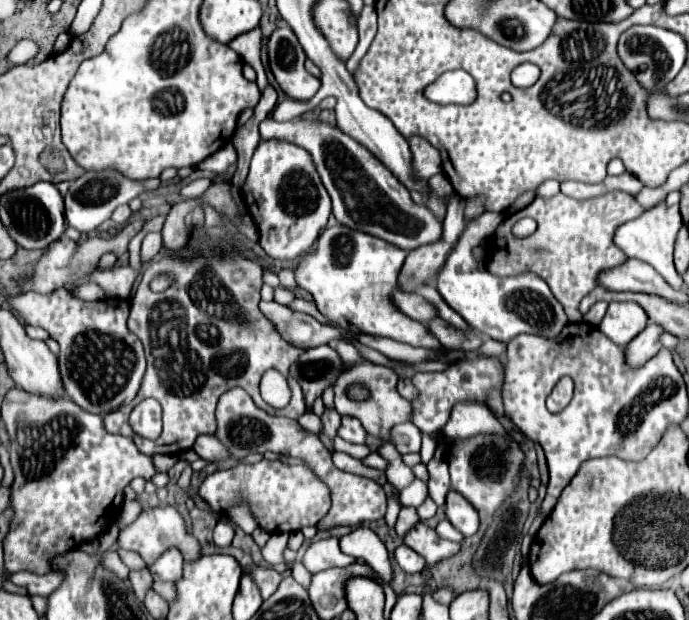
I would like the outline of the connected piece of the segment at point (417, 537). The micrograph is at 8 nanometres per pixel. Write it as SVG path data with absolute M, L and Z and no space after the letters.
M418 521L406 535L404 543L412 547L416 553L426 557L426 563L432 567L442 559L452 557L460 551L460 545L448 539L442 539L432 527L428 527L424 521Z

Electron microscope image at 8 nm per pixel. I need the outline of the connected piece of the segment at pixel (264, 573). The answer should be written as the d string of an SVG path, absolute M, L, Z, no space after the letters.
M256 567L256 569L252 571L252 577L254 577L254 581L258 583L258 587L260 587L264 599L268 599L268 597L278 589L280 581L282 581L284 577L288 577L288 575L290 575L290 569L286 569L284 573L278 573L276 569Z

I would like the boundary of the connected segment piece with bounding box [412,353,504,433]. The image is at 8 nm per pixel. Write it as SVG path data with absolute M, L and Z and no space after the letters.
M468 353L466 359L454 361L448 365L446 371L436 371L436 373L418 373L412 377L414 385L418 387L420 395L412 403L414 407L414 417L412 423L422 431L422 433L436 433L438 429L444 429L444 425L450 419L452 407L462 401L476 401L480 405L486 405L488 393L492 389L500 389L504 381L504 367L498 357L486 357L480 353Z

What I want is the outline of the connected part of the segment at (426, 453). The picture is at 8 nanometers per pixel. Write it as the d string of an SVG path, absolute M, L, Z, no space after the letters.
M422 434L422 445L419 451L421 462L427 465L433 457L435 449L436 443L427 434Z

